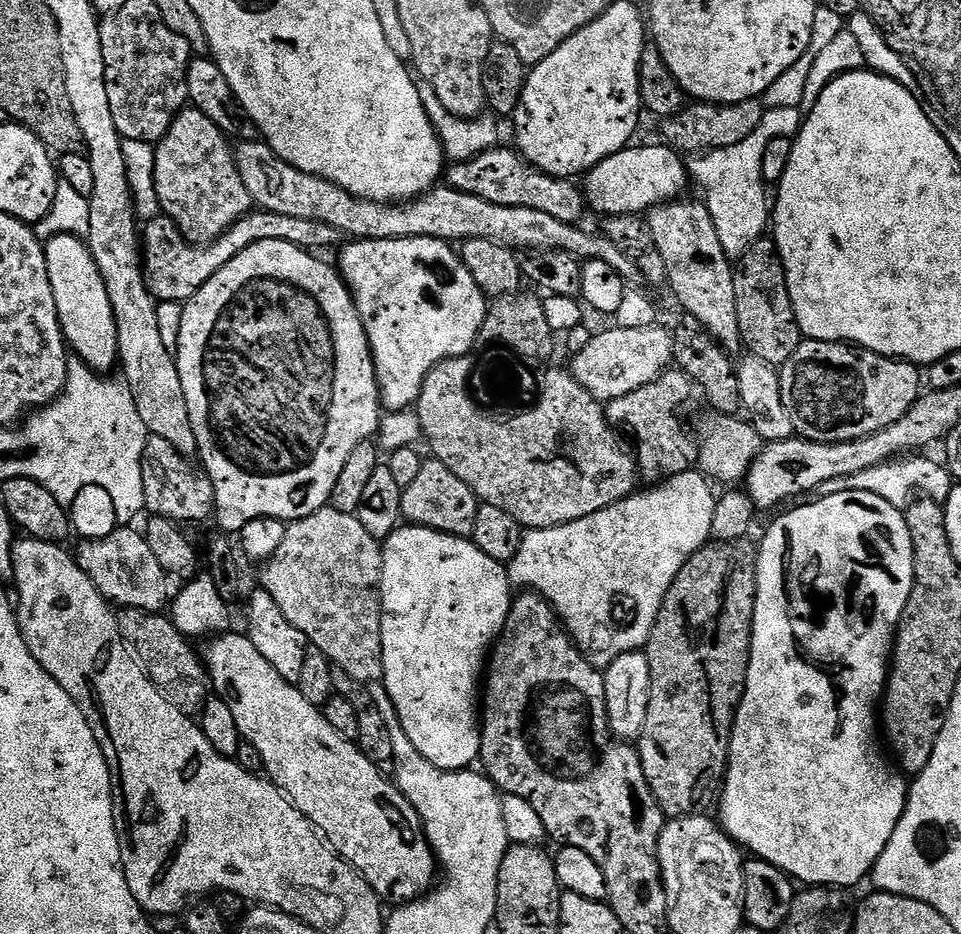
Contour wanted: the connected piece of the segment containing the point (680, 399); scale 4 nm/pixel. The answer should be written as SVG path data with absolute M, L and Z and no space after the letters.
M668 370L657 377L656 380L648 385L642 386L633 393L625 394L618 397L617 400L607 401L603 405L604 417L608 420L608 424L617 433L626 435L632 439L632 444L636 447L634 451L634 459L638 465L638 472L641 477L644 476L648 482L660 482L670 476L677 476L683 472L691 472L698 464L698 444L690 433L684 429L684 424L680 421L680 411L688 404L688 399L694 393L694 385L683 372L679 370Z

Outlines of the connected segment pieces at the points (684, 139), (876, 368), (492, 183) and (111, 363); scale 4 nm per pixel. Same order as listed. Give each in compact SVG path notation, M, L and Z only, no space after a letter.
M759 99L738 102L737 104L706 104L703 102L693 103L685 107L683 112L676 116L669 116L663 121L660 132L663 138L676 152L686 154L703 154L716 148L726 148L742 142L762 122L765 105Z
M801 339L779 374L782 406L790 414L793 433L822 444L866 438L898 422L922 395L922 372L917 365L838 340Z
M493 148L466 162L451 165L446 172L447 185L457 192L474 194L498 206L528 208L548 214L560 223L577 225L586 213L583 193L569 179L548 176L527 165L517 151Z
M53 236L44 244L46 270L50 274L50 290L54 294L54 306L58 306L58 322L64 332L64 343L78 359L97 374L108 374L118 364L118 334L114 322L114 310L110 306L110 296L102 282L102 274L92 257L87 243L78 236Z

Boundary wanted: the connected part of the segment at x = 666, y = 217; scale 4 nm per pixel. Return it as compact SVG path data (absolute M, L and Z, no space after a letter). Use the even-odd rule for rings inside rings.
M680 198L649 211L646 216L648 233L656 243L658 254L662 254L662 262L666 262L667 287L672 288L677 302L700 323L697 325L703 331L710 333L723 346L725 352L736 354L736 351L741 351L742 341L738 330L738 310L734 306L734 264L722 250L722 242L718 242L718 230L714 230L707 203L695 204L688 199Z

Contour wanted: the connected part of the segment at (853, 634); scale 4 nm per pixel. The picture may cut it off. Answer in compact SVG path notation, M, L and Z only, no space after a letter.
M844 488L839 491L832 492L813 504L804 504L801 508L792 508L789 512L782 513L769 526L764 541L759 541L756 553L756 605L752 619L752 648L748 651L748 681L744 687L744 697L736 707L736 718L732 722L732 740L728 743L728 763L726 775L723 777L724 793L720 796L718 820L723 831L727 832L741 849L749 848L752 851L749 853L755 859L773 864L793 881L801 880L801 885L804 886L831 886L852 890L863 876L865 879L871 873L882 850L886 850L886 842L890 842L890 834L894 834L894 826L898 826L908 801L909 785L905 777L897 771L886 752L884 757L884 752L880 749L878 705L888 682L896 629L899 628L900 619L906 610L906 602L912 597L912 587L916 579L914 546L904 512L890 506L886 498L878 498L878 494L870 494L866 490Z

